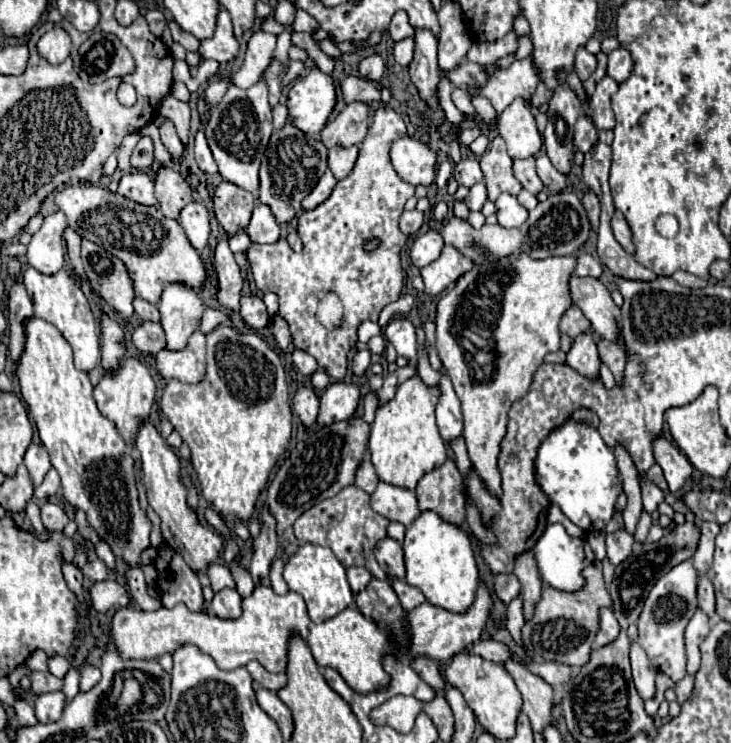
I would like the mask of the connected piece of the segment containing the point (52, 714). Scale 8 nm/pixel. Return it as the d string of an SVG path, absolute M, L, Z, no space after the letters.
M61 691L39 695L35 701L35 717L39 723L53 723L61 717L65 705L65 697Z

